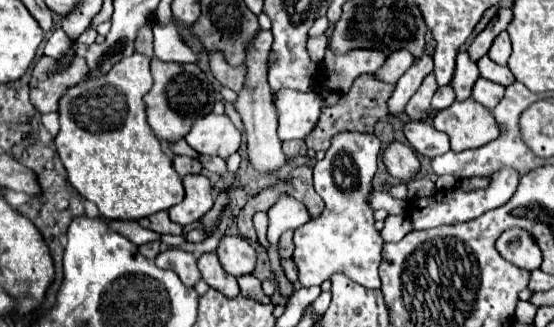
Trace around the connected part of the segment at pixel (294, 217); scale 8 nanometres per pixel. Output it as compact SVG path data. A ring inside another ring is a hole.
M280 194L278 202L268 210L268 256L270 256L270 264L272 264L272 272L274 278L278 282L278 292L290 300L294 294L294 286L292 282L284 276L284 268L280 264L280 254L278 254L278 240L286 230L296 230L300 224L310 220L308 210L304 208L302 202L298 202L296 198L288 196L288 194Z

